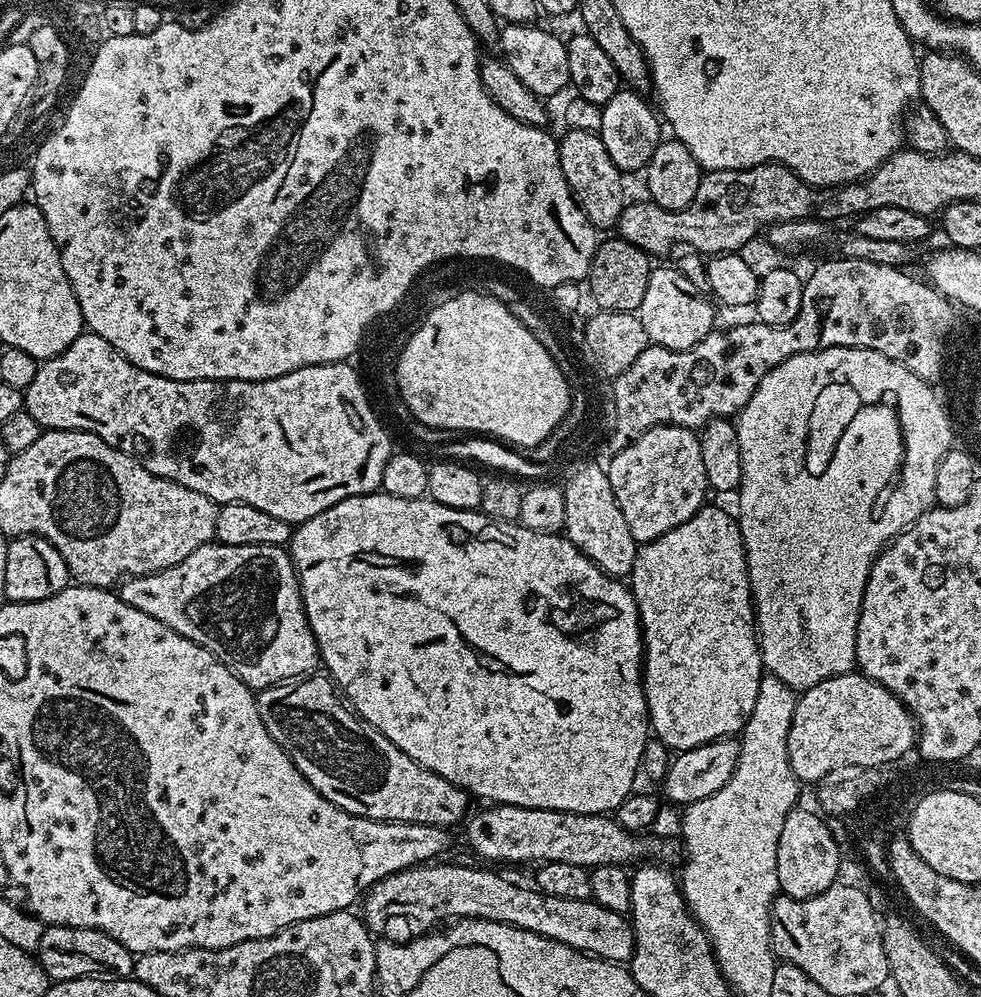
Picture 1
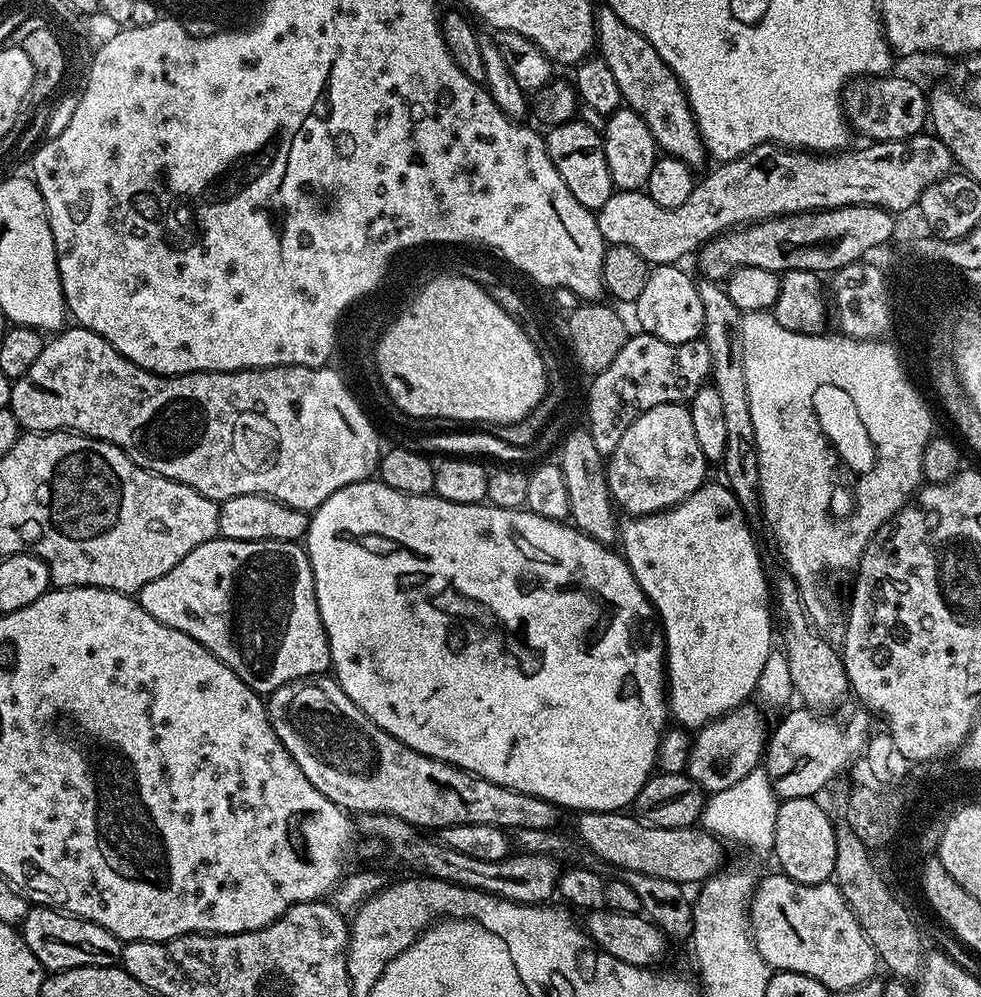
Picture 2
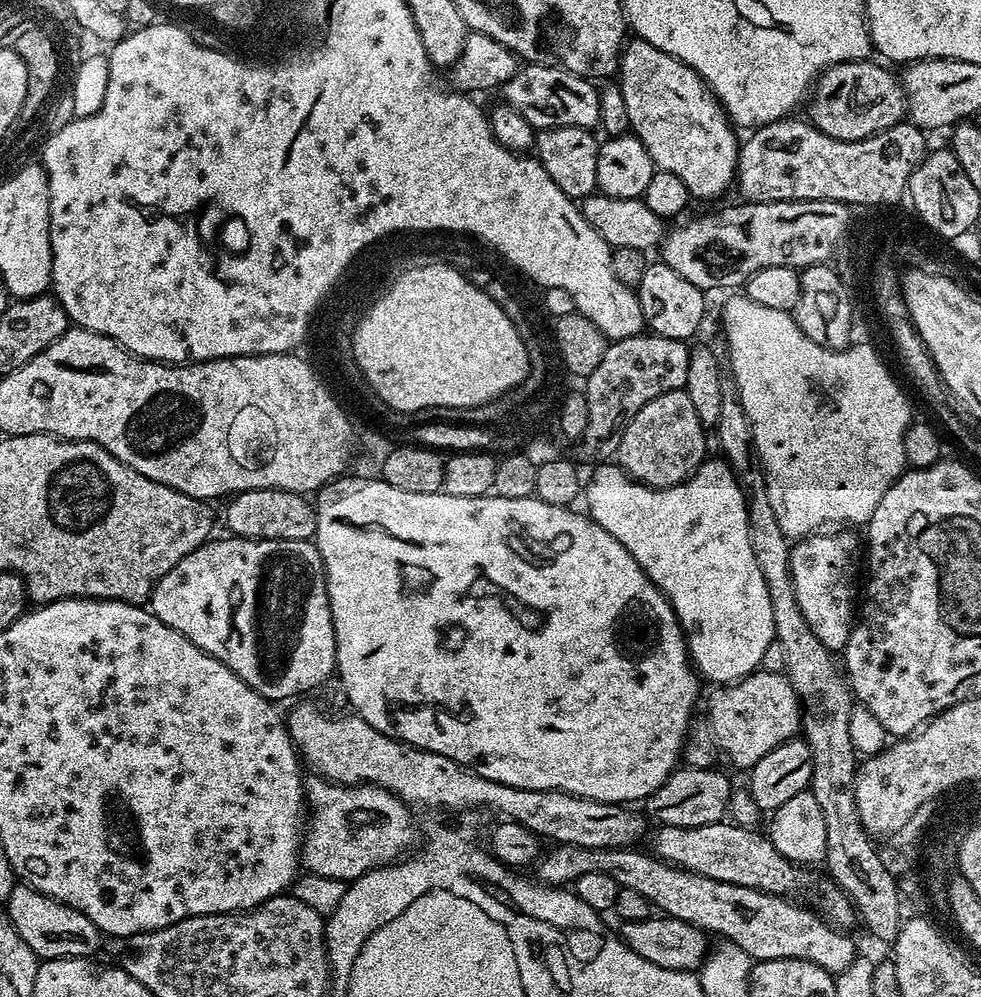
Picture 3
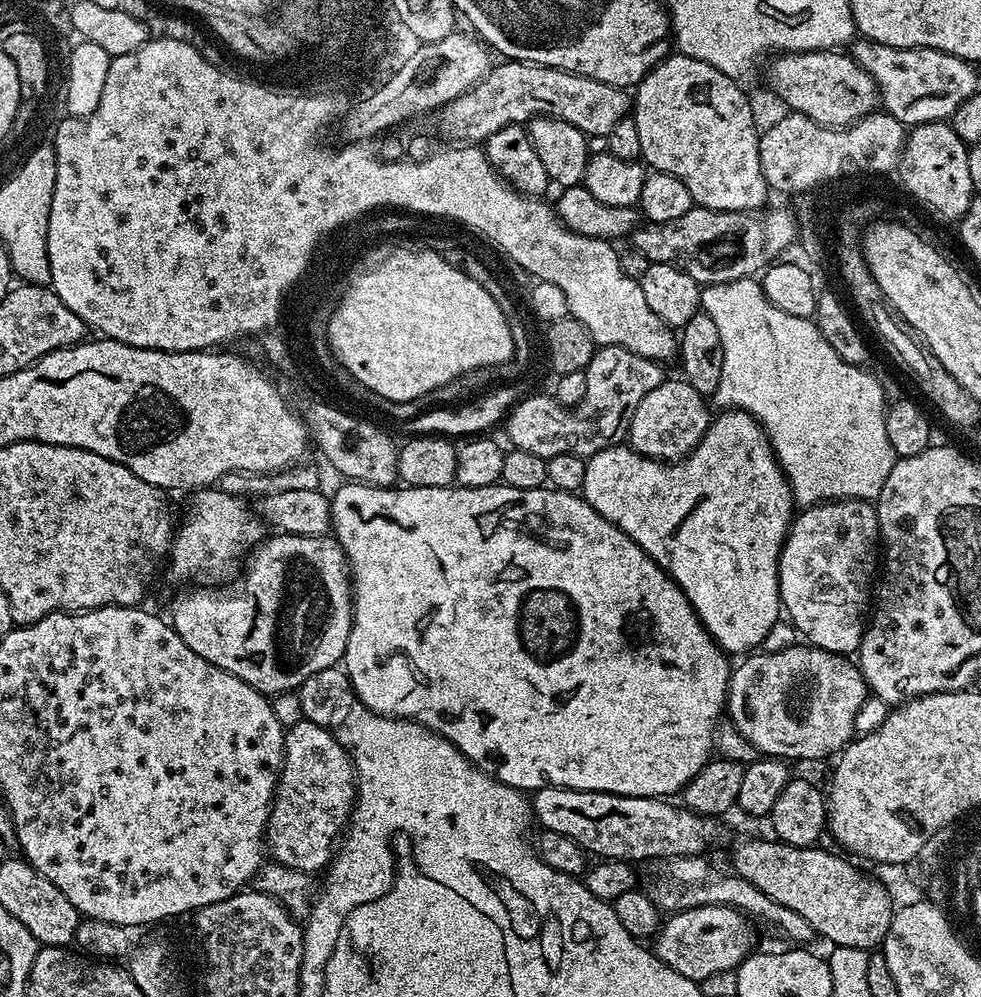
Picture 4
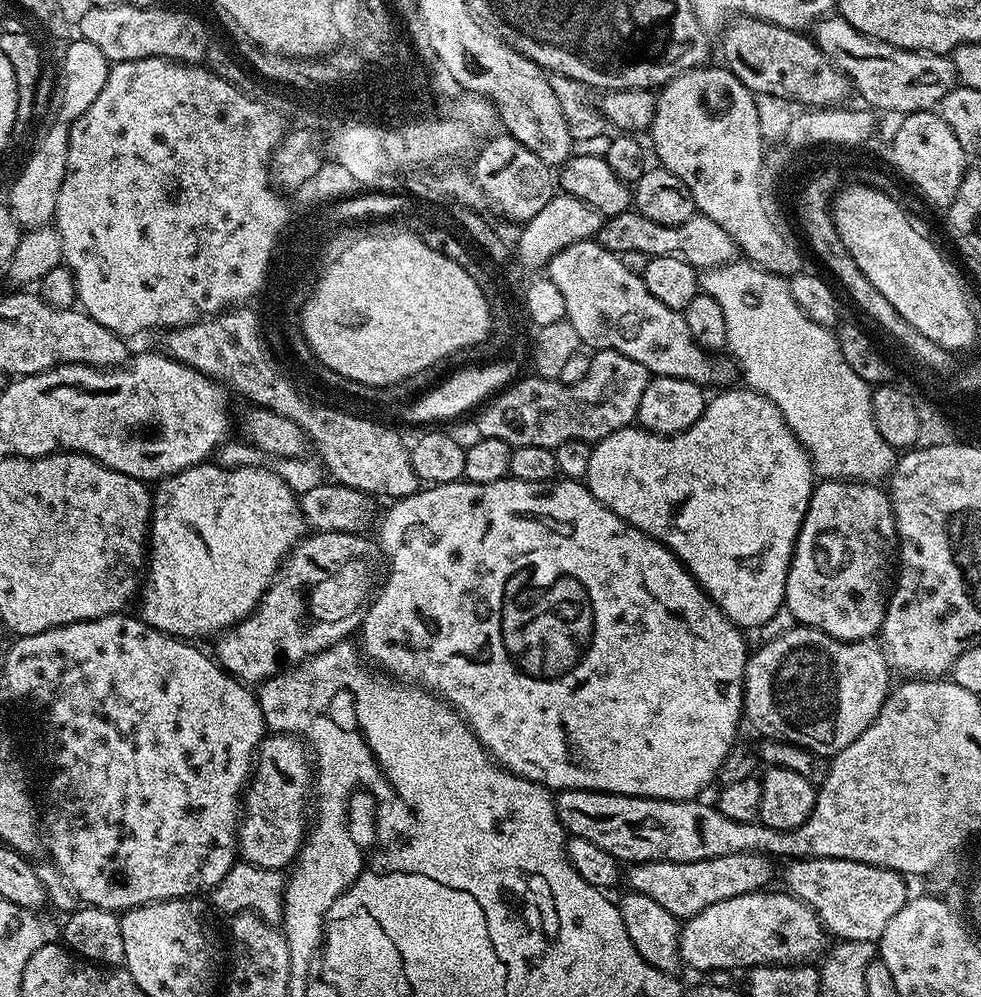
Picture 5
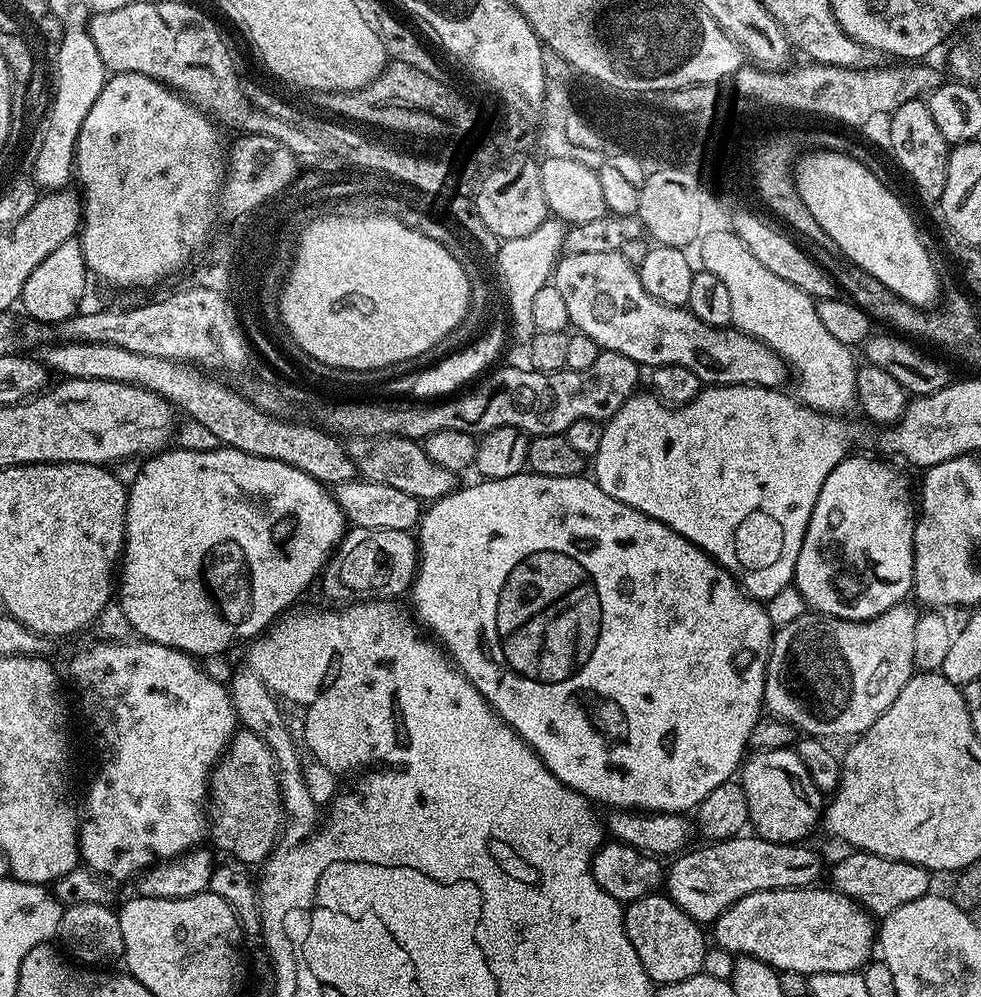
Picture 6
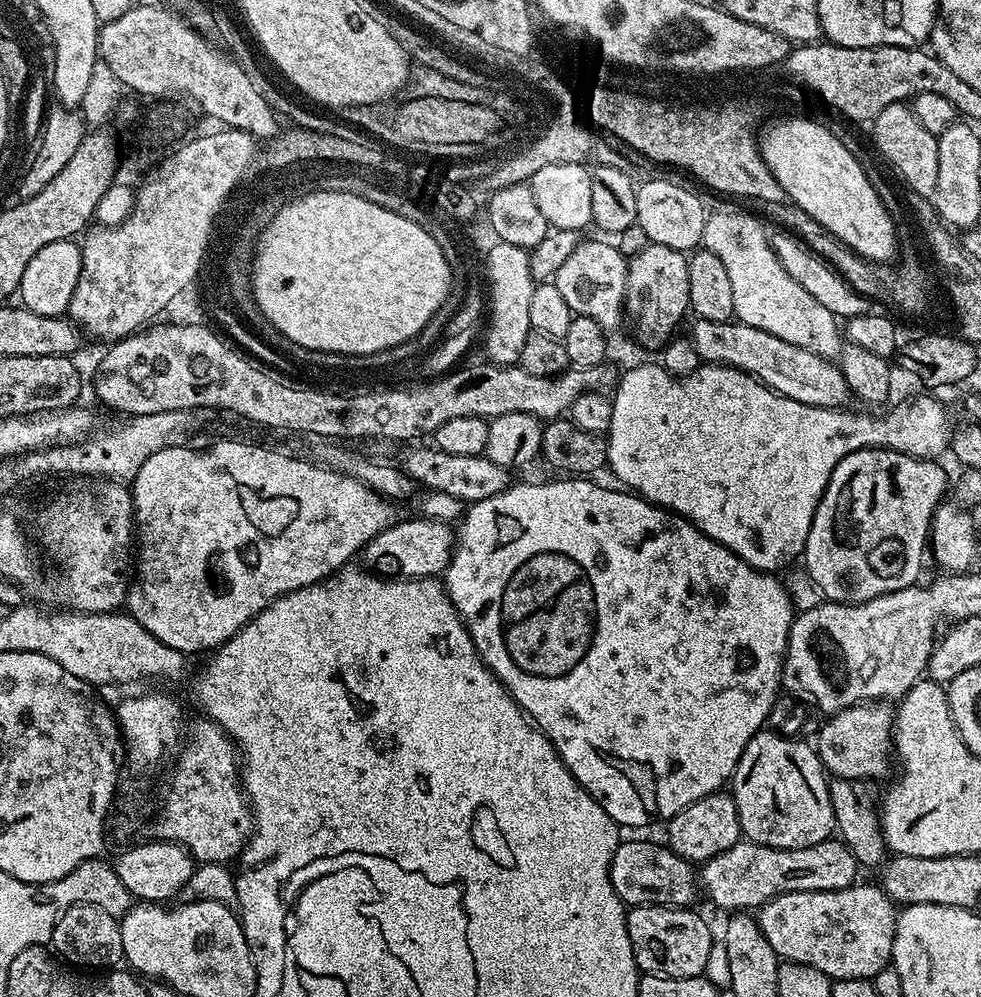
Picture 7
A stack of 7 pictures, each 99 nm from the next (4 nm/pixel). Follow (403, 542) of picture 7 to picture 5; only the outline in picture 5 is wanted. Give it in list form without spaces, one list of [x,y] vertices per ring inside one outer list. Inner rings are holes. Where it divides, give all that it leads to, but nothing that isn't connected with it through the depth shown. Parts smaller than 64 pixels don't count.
[[[316,532],[315,534],[305,535],[304,539],[293,548],[291,554],[284,560],[284,565],[280,567],[280,573],[276,576],[276,581],[264,592],[264,597],[260,599],[260,604],[256,607],[256,611],[250,613],[248,617],[229,628],[227,632],[220,633],[215,641],[216,652],[214,651],[215,659],[218,661],[221,668],[230,676],[235,676],[241,682],[263,682],[277,676],[279,672],[283,672],[297,664],[301,664],[307,660],[309,656],[316,656],[320,652],[325,652],[330,646],[347,641],[348,636],[352,631],[359,629],[364,623],[364,616],[368,612],[369,606],[382,584],[382,573],[385,571],[386,564],[382,559],[382,553],[375,539],[367,540],[369,537],[364,534],[354,532]]]

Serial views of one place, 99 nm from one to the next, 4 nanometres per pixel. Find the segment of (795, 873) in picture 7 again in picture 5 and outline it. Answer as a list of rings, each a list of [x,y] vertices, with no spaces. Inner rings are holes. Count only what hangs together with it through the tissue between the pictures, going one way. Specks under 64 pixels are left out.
[[[762,852],[722,854],[722,858],[706,858],[702,862],[651,860],[645,864],[631,865],[626,872],[626,884],[628,880],[627,887],[631,891],[654,898],[654,902],[658,902],[662,910],[670,910],[670,914],[683,922],[706,910],[706,906],[714,906],[714,902],[767,889],[772,880],[771,863],[773,861]]]

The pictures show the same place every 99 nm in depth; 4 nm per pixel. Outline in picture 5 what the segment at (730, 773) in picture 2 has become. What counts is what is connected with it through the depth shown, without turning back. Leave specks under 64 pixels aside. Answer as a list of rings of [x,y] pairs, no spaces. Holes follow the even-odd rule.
[[[797,626],[786,630],[786,634],[782,634],[773,640],[765,640],[759,645],[761,648],[751,653],[746,666],[746,674],[744,675],[744,714],[743,719],[752,723],[752,728],[756,732],[761,732],[760,736],[772,741],[782,740],[786,743],[794,743],[812,751],[818,755],[831,758],[840,752],[846,746],[850,746],[850,742],[854,742],[854,738],[858,738],[858,734],[865,732],[870,725],[876,720],[876,715],[880,712],[880,707],[884,705],[884,699],[887,698],[890,691],[890,683],[888,684],[888,672],[890,673],[890,665],[885,657],[883,647],[875,639],[871,640],[839,640],[830,634],[826,634],[817,628],[806,628]]]

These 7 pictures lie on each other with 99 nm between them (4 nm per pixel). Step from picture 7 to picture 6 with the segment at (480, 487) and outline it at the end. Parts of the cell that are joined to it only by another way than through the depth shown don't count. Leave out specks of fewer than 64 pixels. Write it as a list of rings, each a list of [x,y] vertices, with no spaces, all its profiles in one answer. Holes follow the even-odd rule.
[[[354,436],[347,441],[346,447],[363,479],[394,486],[394,490],[402,490],[402,494],[410,494],[415,500],[440,500],[458,487],[457,473],[446,470],[446,466],[438,466],[438,462],[430,462],[423,443],[405,436]]]

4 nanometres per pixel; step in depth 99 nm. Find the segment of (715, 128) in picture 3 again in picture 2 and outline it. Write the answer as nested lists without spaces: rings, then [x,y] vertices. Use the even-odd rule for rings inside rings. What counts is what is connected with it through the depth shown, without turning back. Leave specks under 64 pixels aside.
[[[600,6],[596,8],[596,42],[600,59],[606,61],[618,81],[624,104],[634,109],[642,122],[650,126],[657,149],[663,155],[673,156],[693,166],[699,166],[706,160],[704,140],[700,136],[692,108],[688,105],[688,95],[684,93],[679,78],[666,62],[662,62],[658,50],[650,46],[647,38],[638,34],[638,30],[626,26],[626,22],[622,22],[614,10]]]

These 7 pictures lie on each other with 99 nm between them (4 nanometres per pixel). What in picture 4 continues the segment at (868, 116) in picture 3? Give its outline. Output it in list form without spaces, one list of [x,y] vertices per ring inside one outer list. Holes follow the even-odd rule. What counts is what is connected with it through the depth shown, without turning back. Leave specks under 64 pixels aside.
[[[843,51],[785,52],[773,60],[776,61],[768,68],[768,84],[785,104],[785,109],[827,128],[847,128],[877,111],[880,91],[874,78],[870,78],[870,74]]]

